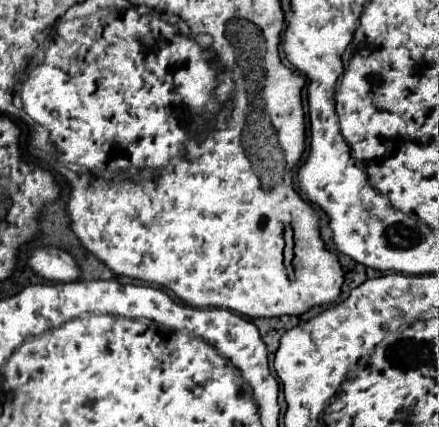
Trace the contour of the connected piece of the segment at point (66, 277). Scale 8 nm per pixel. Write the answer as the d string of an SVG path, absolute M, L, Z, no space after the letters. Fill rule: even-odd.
M57 247L35 249L29 255L29 267L49 281L77 281L81 277L77 261Z

